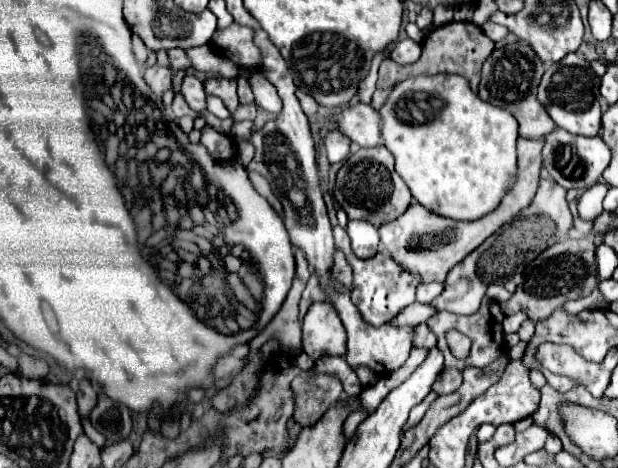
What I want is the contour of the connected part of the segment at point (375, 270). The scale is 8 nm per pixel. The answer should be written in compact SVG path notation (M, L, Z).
M340 226L334 228L334 240L336 240L336 246L344 250L348 262L354 268L352 302L356 304L356 308L360 310L360 314L366 322L370 322L372 326L382 326L382 324L394 320L406 306L416 302L416 290L418 290L420 280L416 276L412 276L408 270L404 270L396 260L392 260L390 254L378 252L376 256L366 258L366 260L358 258L350 248L350 238L348 238L346 230Z

